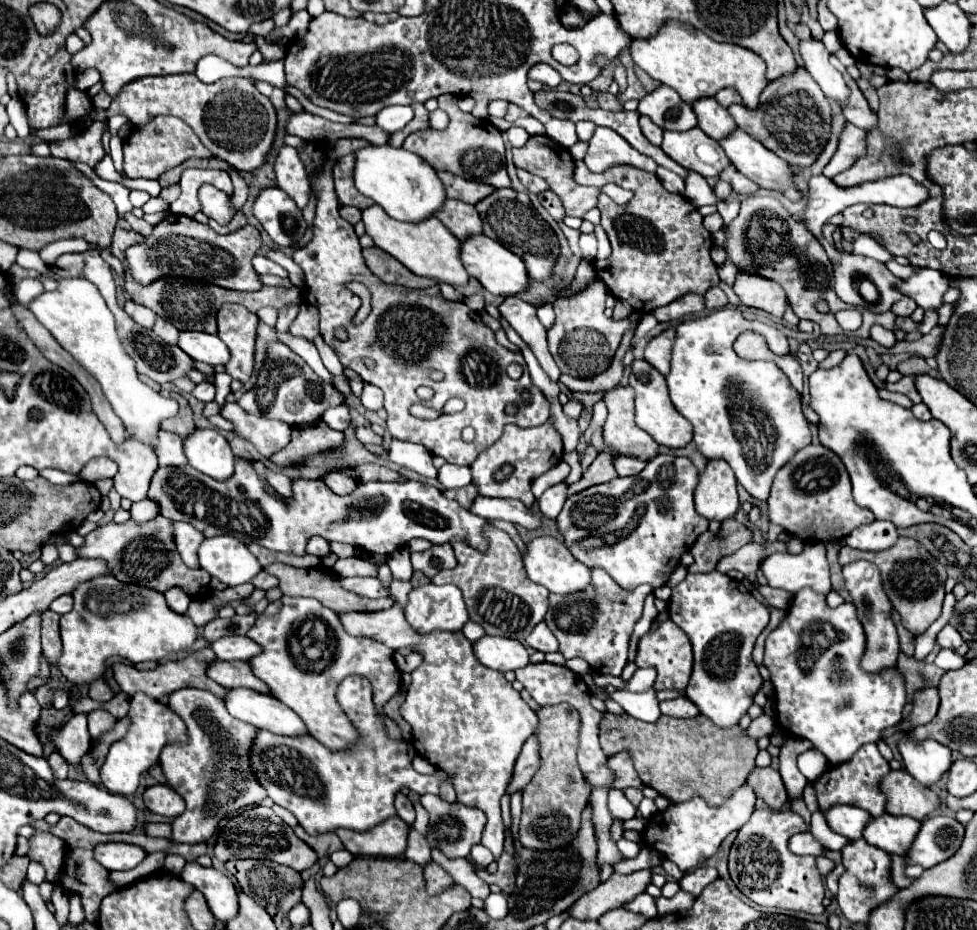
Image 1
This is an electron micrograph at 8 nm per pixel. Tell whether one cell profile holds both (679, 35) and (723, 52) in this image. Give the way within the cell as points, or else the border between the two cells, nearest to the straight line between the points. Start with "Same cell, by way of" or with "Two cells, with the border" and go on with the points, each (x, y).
Same cell, by way of (701, 43)

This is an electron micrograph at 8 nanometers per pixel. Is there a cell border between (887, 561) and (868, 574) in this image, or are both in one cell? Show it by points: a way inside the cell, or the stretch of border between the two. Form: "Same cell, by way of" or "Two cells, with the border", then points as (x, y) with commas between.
Two cells, with the border (842, 566), (859, 560), (871, 561), (875, 564), (880, 570), (884, 591), (890, 598), (893, 608)

